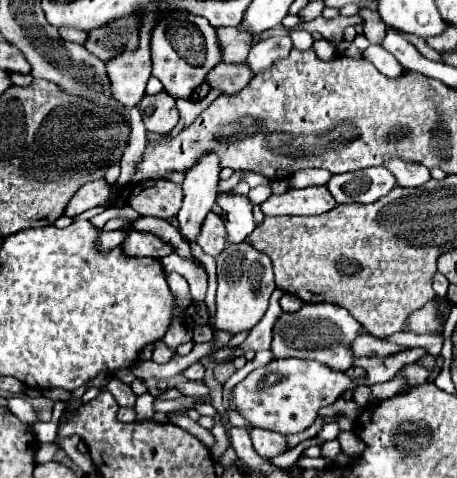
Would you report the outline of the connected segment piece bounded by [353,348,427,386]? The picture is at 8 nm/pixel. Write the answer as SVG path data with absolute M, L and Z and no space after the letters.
M411 348L411 350L405 350L405 352L389 356L389 358L355 358L353 366L361 366L367 372L363 382L367 386L371 386L377 382L391 380L405 364L413 364L425 354L427 354L425 348Z

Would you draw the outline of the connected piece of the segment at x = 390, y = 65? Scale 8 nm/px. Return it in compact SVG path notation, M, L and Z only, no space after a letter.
M370 45L363 51L363 56L390 79L398 78L405 70L392 54L380 45Z

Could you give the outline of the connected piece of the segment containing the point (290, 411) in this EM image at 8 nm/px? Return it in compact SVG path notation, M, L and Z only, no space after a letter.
M285 358L253 370L233 388L233 400L239 408L239 414L245 416L253 426L275 430L287 436L307 430L315 422L319 408L333 404L345 390L353 388L357 388L357 382L345 372L335 372L315 360Z

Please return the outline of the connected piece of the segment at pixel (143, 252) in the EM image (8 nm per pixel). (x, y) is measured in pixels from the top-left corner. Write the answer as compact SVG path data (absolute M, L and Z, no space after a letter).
M131 230L127 234L127 238L121 242L121 248L123 248L125 256L137 256L137 258L149 256L149 258L155 258L155 260L161 260L163 256L173 252L173 248L167 246L157 236L145 234L145 232L137 232L137 230Z

